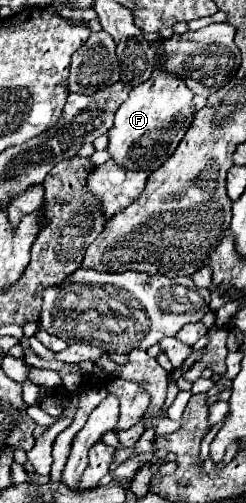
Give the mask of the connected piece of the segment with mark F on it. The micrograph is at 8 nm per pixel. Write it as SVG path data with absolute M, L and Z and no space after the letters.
M161 64L155 66L153 76L145 86L135 86L129 98L115 114L115 126L109 130L111 158L127 170L157 170L179 146L187 128L195 116L193 92L185 86L183 78L175 72L167 72Z

